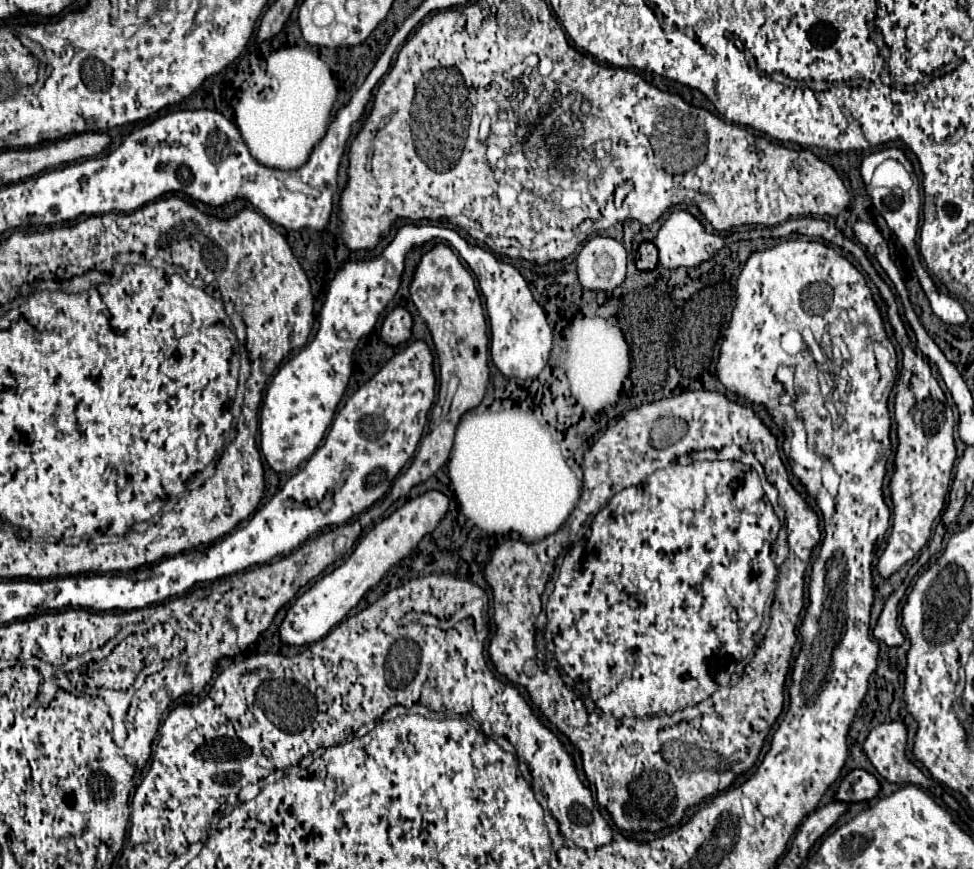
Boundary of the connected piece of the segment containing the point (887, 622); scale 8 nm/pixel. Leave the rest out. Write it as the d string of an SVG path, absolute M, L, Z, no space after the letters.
M907 582L889 596L889 600L885 602L885 608L877 620L877 626L873 630L873 636L877 640L883 640L889 646L901 646L905 642L905 636L899 626L899 602L905 596L905 590L907 590Z

